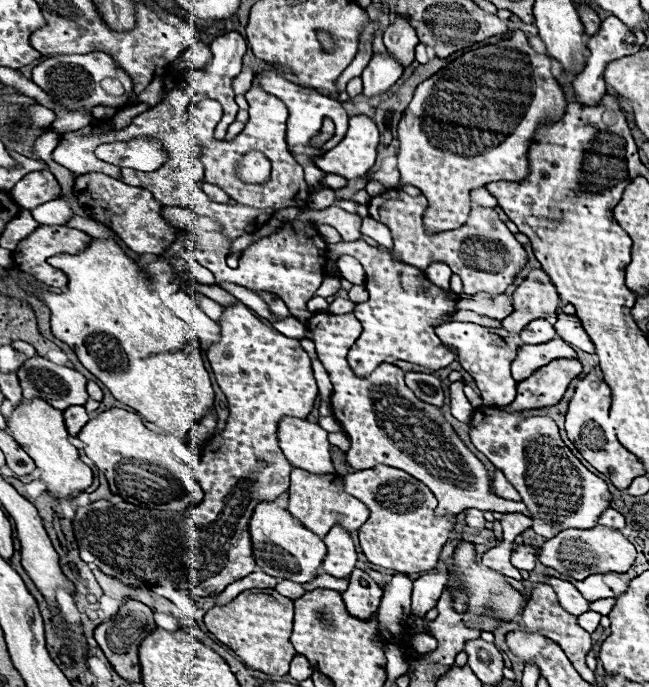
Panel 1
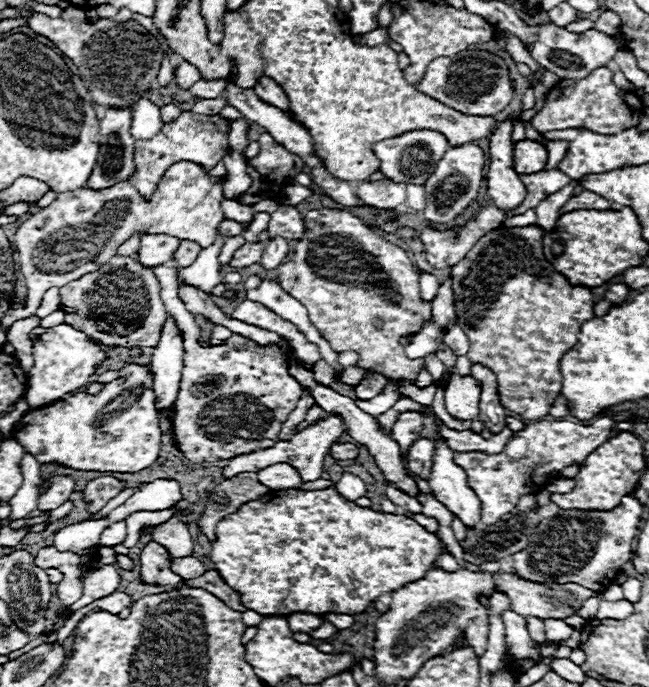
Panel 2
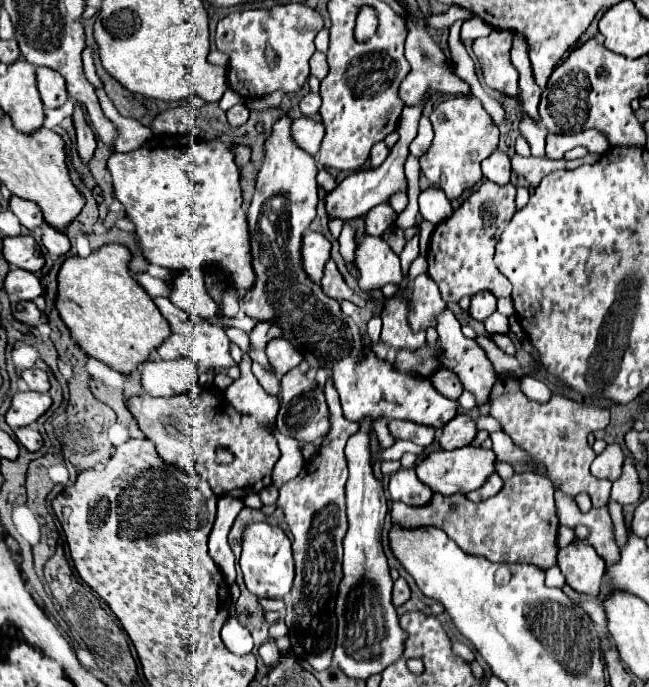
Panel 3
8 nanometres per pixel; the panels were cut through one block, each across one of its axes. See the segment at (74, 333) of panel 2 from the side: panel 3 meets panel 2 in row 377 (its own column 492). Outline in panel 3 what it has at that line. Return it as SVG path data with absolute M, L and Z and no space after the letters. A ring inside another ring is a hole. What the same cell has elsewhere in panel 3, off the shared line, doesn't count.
M496 28L490 32L490 36L472 42L472 50L482 66L484 82L496 92L518 100L520 98L518 72L510 62L510 48L512 32Z

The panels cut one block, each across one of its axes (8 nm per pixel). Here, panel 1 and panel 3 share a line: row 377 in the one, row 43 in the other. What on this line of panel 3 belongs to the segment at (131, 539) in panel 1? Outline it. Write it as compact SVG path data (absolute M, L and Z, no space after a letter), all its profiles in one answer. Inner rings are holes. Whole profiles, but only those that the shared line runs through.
M284 4L284 6L274 6L272 10L240 10L240 12L228 14L216 26L216 48L230 56L230 66L228 66L230 88L246 100L252 100L276 90L284 92L286 96L298 94L306 78L310 76L308 60L316 50L314 36L322 30L322 26L324 22L320 14L304 4Z

